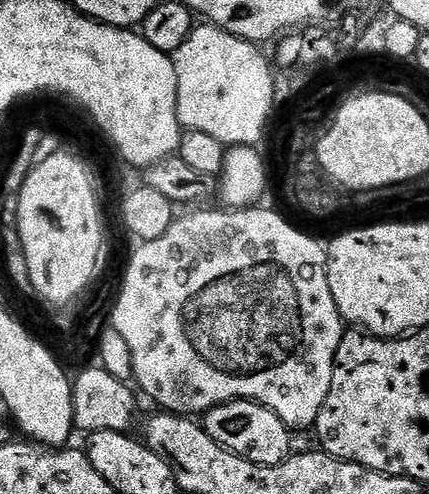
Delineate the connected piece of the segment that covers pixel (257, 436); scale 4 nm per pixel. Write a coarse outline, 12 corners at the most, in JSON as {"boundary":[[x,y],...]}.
{"boundary":[[245,398],[203,415],[210,440],[259,466],[294,450],[290,427]]}

